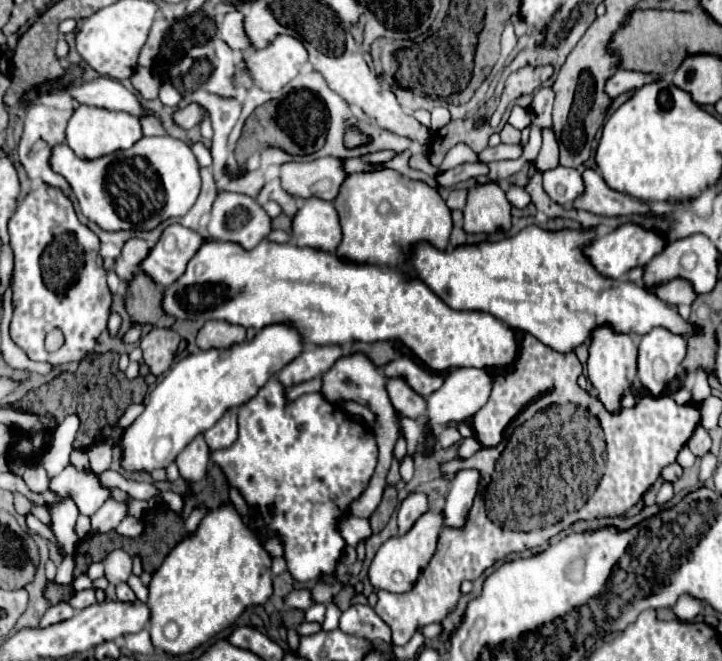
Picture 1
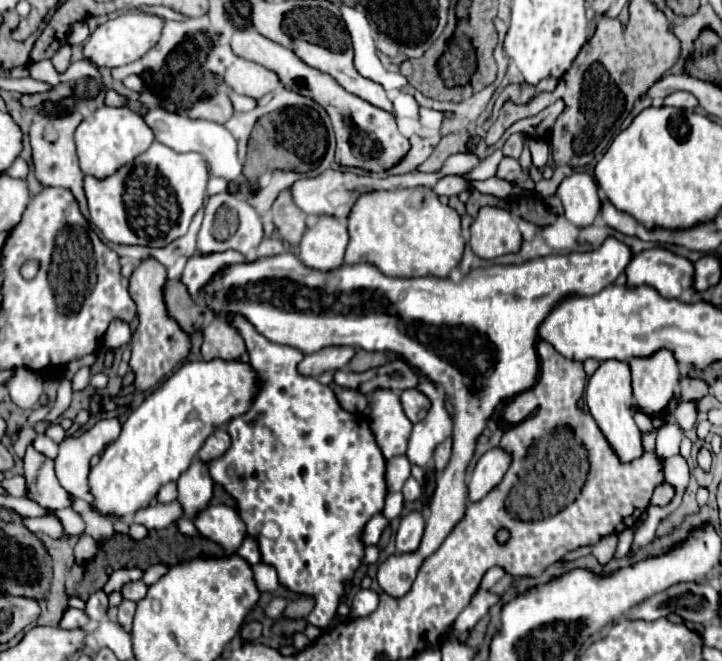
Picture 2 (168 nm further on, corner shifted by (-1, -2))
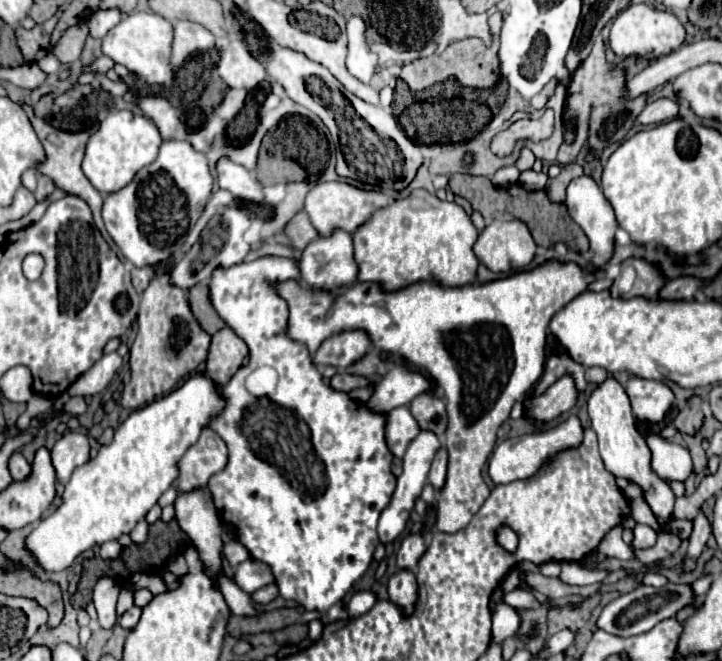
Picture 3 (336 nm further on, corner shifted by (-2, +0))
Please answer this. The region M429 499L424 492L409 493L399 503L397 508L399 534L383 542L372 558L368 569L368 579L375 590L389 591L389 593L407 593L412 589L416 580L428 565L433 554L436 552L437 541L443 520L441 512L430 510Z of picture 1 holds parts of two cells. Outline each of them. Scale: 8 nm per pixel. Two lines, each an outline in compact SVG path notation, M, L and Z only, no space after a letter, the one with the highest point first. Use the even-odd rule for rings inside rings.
M424 492L409 493L407 497L399 503L397 508L398 530L403 535L431 508L428 506L429 499Z
M428 510L423 517L420 517L414 525L404 533L383 542L372 558L368 569L368 579L375 590L389 591L389 593L407 593L412 589L416 580L428 565L433 554L436 552L439 534L443 529L441 512L437 513Z

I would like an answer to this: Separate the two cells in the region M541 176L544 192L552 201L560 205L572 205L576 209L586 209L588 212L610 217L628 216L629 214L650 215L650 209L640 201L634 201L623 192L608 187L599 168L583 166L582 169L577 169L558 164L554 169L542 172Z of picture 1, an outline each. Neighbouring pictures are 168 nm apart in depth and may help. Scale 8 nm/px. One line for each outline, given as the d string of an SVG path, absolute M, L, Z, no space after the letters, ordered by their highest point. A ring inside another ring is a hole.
M557 165L541 174L544 192L560 205L572 205L584 192L584 180L580 169Z
M583 166L580 172L584 180L584 192L572 204L576 209L586 209L588 212L610 217L650 215L650 209L640 201L634 201L623 192L608 187L599 168Z

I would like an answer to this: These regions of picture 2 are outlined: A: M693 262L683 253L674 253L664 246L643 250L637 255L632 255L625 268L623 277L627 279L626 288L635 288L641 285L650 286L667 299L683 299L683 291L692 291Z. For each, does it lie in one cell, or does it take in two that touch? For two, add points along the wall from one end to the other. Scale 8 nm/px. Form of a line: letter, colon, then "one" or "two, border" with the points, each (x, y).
A: one

